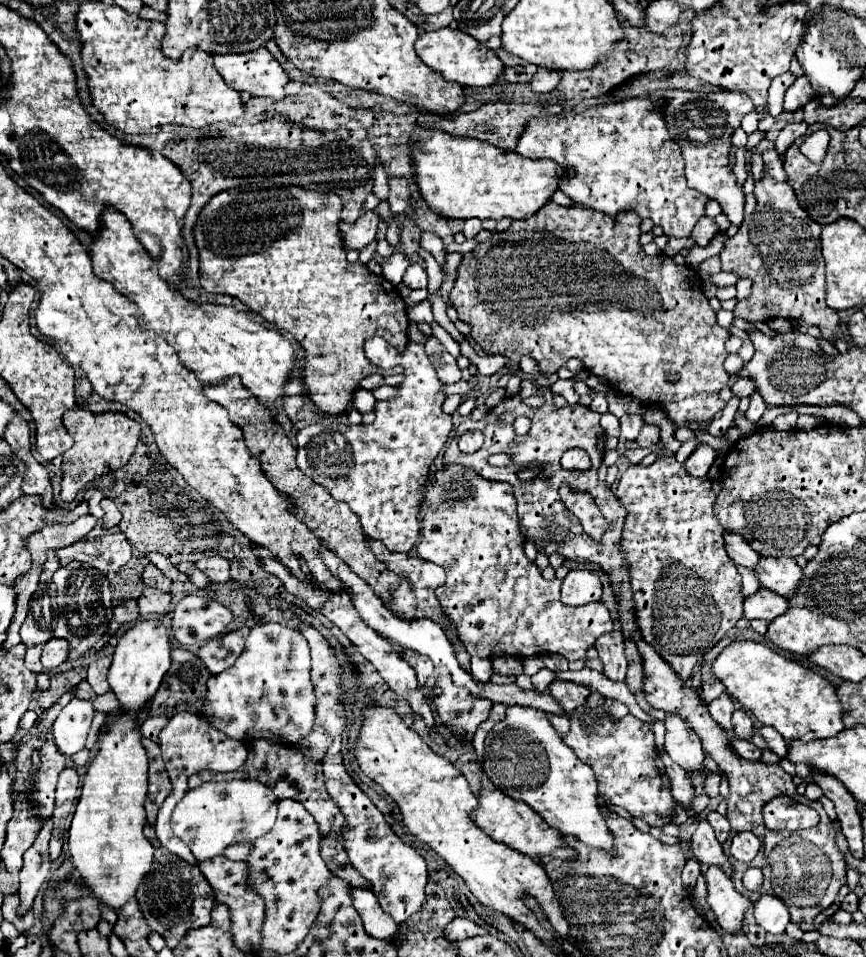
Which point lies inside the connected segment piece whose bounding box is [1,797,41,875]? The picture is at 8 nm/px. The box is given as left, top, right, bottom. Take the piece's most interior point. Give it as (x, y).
(22, 829)

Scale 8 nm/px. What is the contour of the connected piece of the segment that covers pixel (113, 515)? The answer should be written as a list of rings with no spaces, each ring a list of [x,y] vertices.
[[[103,499],[103,501],[101,501],[101,507],[103,507],[103,511],[105,511],[103,527],[105,527],[105,529],[117,527],[119,521],[121,521],[121,513],[119,513],[119,509],[115,507],[115,503],[113,503],[111,499]]]

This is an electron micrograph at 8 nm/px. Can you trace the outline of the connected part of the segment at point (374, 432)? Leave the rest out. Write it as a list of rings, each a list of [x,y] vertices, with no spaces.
[[[409,343],[403,353],[399,353],[399,365],[405,369],[405,379],[399,385],[399,391],[395,397],[387,401],[375,403],[375,421],[373,423],[359,423],[359,425],[307,425],[297,433],[297,467],[309,475],[315,483],[323,485],[333,499],[345,501],[351,511],[359,517],[361,527],[367,537],[379,539],[389,551],[409,553],[421,533],[421,503],[425,499],[425,483],[427,475],[431,471],[431,465],[443,445],[449,439],[449,433],[453,429],[453,421],[449,415],[441,411],[441,405],[445,401],[443,383],[439,381],[423,343]]]

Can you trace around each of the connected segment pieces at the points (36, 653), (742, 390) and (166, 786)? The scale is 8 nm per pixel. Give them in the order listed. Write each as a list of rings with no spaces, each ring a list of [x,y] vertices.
[[[35,645],[35,647],[29,647],[29,649],[27,649],[25,665],[27,665],[27,669],[31,669],[33,673],[41,673],[41,671],[43,671],[43,669],[41,669],[41,661],[39,661],[41,651],[43,651],[43,645]]]
[[[739,379],[739,381],[731,387],[733,395],[737,395],[739,399],[749,397],[749,395],[753,393],[753,389],[755,389],[755,385],[753,385],[753,381],[749,381],[749,379]]]
[[[153,743],[153,793],[147,793],[147,801],[145,801],[149,825],[155,825],[159,805],[167,799],[167,795],[171,795],[171,781],[167,777],[165,765],[163,765],[159,745]]]

